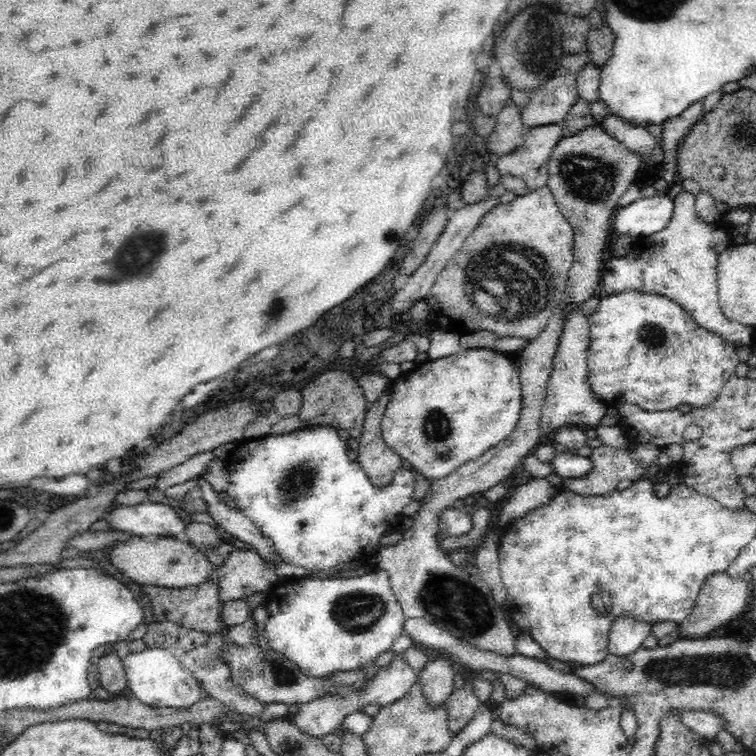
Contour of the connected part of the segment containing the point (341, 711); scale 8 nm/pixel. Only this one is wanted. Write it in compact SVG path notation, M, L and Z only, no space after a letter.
M398 656L394 658L388 666L380 668L376 672L376 676L372 676L370 680L366 680L360 688L354 688L352 692L348 694L332 694L332 696L322 696L322 698L316 698L308 704L300 704L300 710L294 714L294 726L298 730L302 730L304 734L308 736L314 736L314 738L322 738L326 734L332 734L334 730L340 728L340 724L344 722L344 718L348 714L354 714L354 712L362 712L362 708L366 704L376 704L376 706L390 706L394 704L396 700L404 698L410 690L412 690L412 684L418 682L418 674L408 666L408 662Z

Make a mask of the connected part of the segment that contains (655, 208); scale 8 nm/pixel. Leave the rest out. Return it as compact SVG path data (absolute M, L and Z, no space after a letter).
M662 192L662 194L656 194L654 198L640 198L636 202L632 202L630 206L626 208L620 208L616 214L614 214L614 220L612 220L612 228L618 236L632 236L632 238L642 238L642 236L650 236L650 234L658 234L660 230L664 230L670 220L672 220L672 214L674 214L674 200L670 200L668 192Z

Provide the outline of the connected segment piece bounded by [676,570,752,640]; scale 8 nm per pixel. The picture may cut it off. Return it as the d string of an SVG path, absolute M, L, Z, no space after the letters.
M728 570L724 572L714 572L712 576L708 576L700 588L700 594L696 598L696 606L692 610L692 614L678 624L676 632L680 634L678 640L684 640L684 638L712 638L712 636L720 636L724 634L724 630L732 632L732 628L736 630L738 626L738 620L746 614L746 604L752 604L750 602L750 588L748 584L742 580L742 578L732 578L728 574Z

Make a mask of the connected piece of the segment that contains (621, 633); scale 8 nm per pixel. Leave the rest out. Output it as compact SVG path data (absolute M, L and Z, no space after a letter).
M620 616L610 626L610 654L628 656L642 648L642 642L650 636L652 624L636 620L634 616Z

